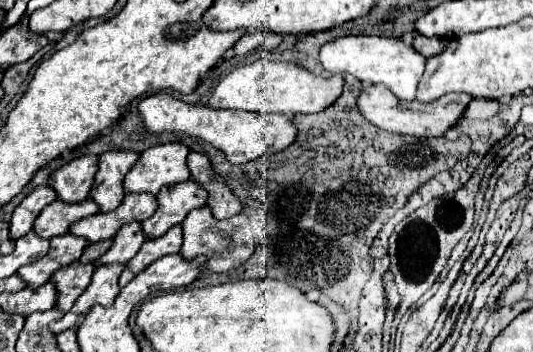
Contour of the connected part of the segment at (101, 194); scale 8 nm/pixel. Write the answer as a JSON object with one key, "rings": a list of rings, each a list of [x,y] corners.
{"rings":[[[109,151],[99,157],[99,171],[91,189],[91,199],[101,207],[103,213],[115,211],[123,197],[123,179],[127,171],[137,163],[139,153],[135,151]]]}

